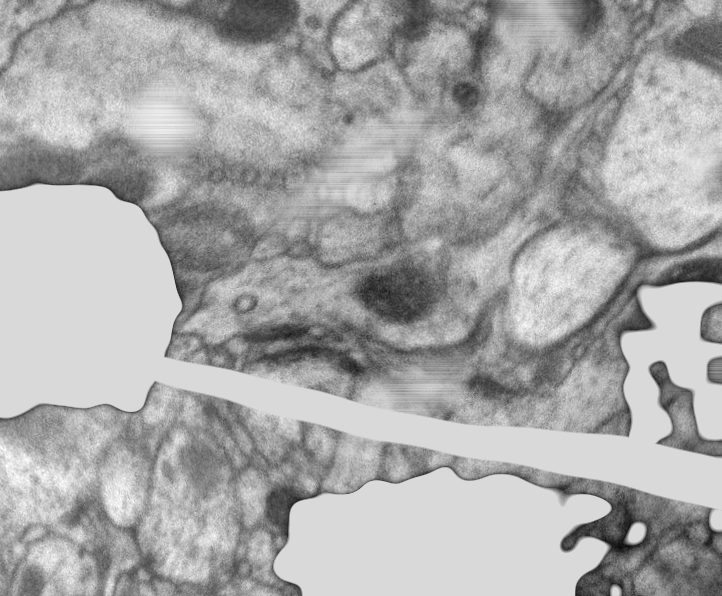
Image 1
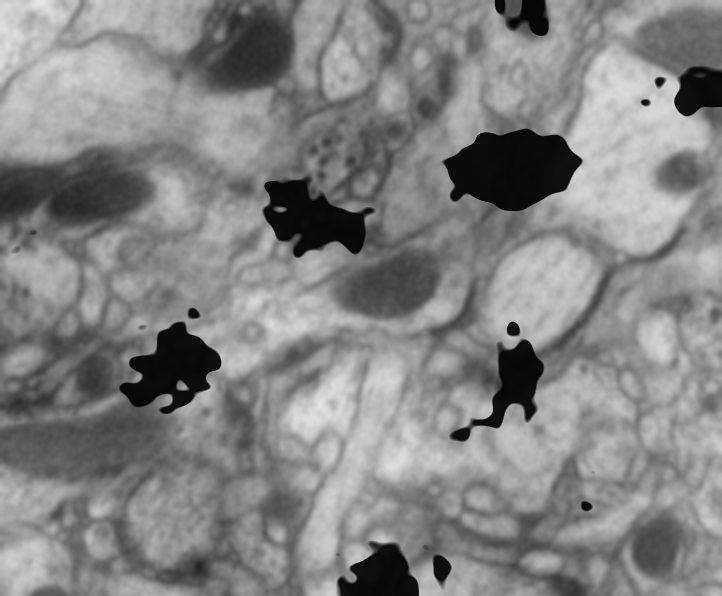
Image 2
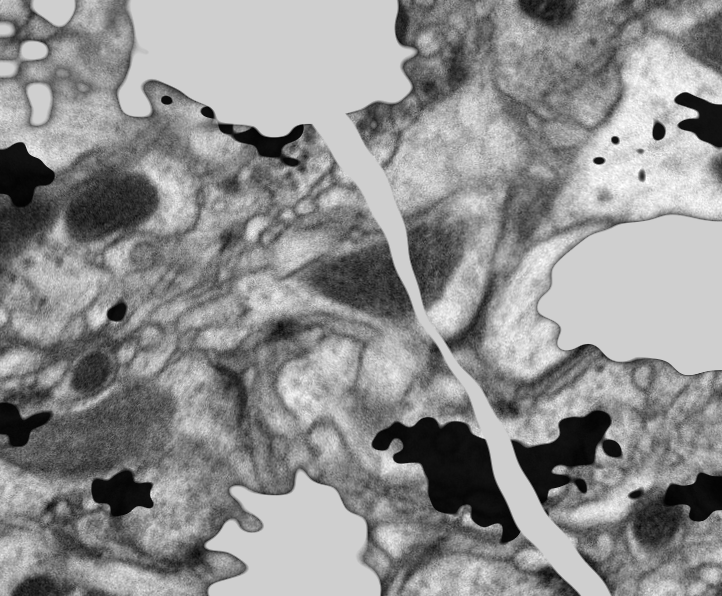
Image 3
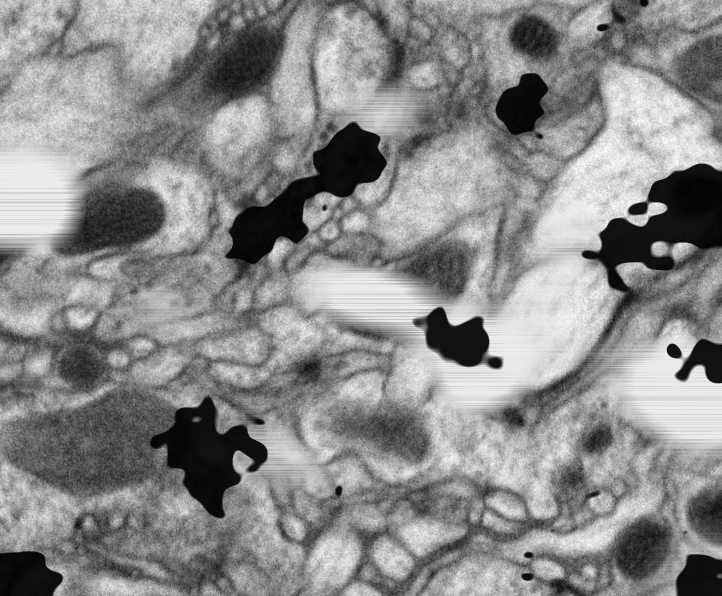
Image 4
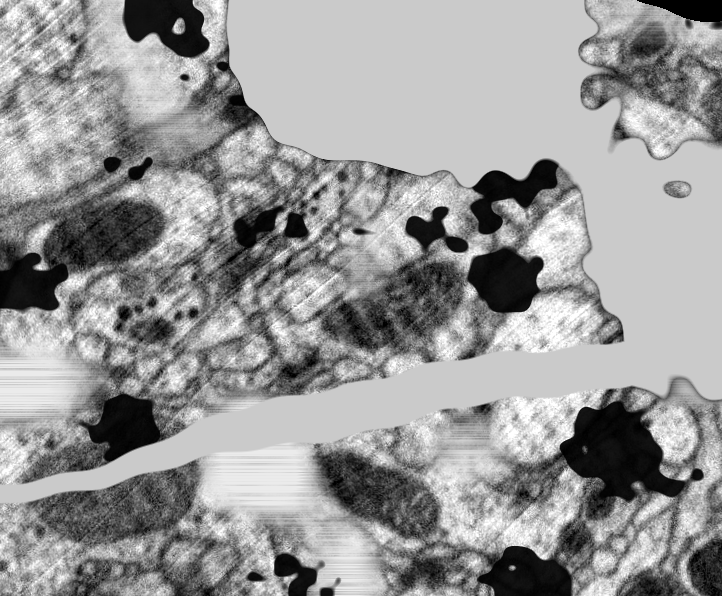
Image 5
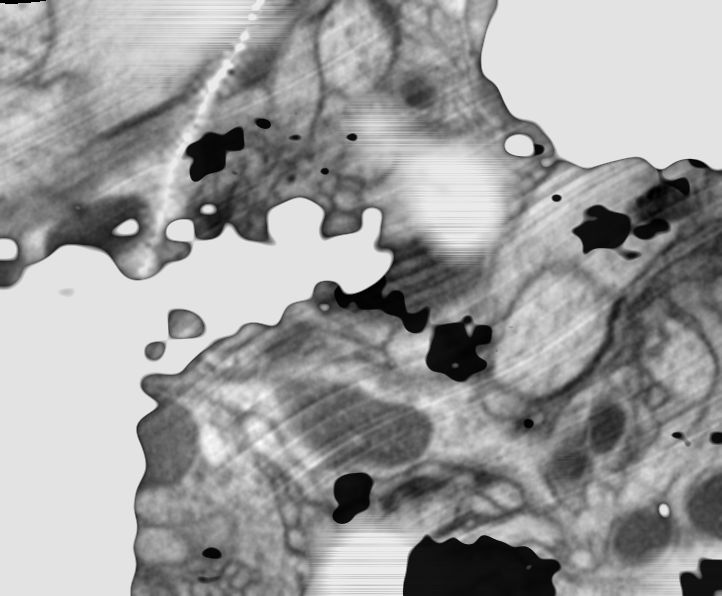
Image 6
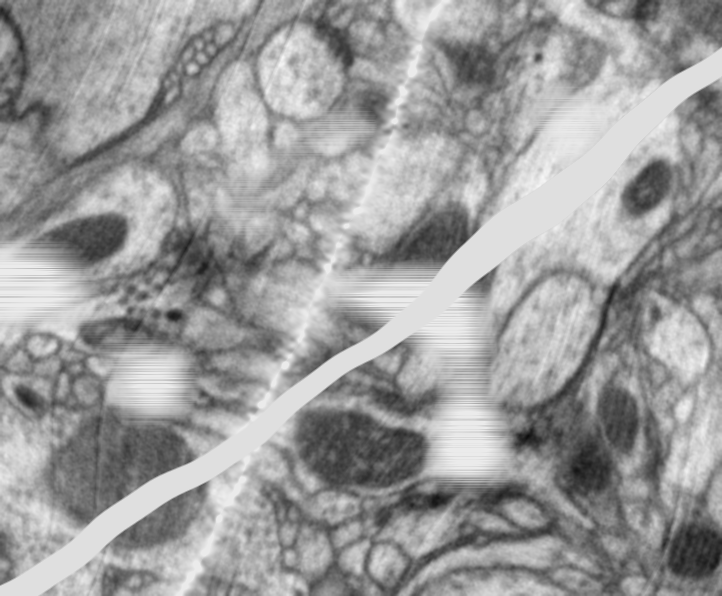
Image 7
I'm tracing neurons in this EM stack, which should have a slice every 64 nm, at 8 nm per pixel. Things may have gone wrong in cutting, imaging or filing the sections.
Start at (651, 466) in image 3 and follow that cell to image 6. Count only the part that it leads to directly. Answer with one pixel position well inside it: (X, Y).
(658, 469)

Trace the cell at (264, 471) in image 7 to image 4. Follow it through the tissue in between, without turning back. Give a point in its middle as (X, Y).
(277, 424)

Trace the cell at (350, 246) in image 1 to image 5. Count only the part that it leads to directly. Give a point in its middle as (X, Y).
(307, 292)

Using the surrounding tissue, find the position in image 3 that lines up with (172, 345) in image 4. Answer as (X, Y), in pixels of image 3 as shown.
(170, 324)

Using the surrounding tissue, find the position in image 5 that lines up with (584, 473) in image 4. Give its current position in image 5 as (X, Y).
(588, 535)

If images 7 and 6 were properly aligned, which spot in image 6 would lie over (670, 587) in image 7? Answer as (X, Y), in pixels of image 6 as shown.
(612, 564)

